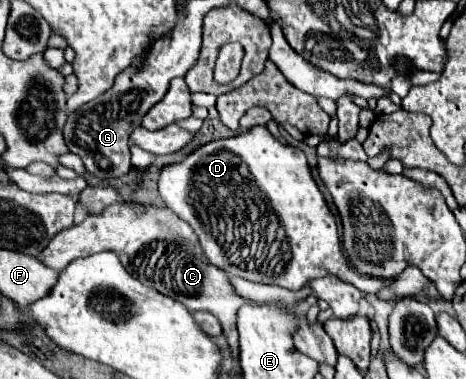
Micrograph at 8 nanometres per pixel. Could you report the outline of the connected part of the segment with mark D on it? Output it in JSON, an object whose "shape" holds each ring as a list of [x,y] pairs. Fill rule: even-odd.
{"shape":[[[263,125],[251,127],[249,131],[227,139],[209,141],[185,155],[179,163],[165,165],[159,173],[157,189],[165,205],[193,227],[205,257],[227,275],[243,277],[255,283],[281,285],[293,291],[301,289],[309,279],[325,275],[337,275],[343,281],[353,283],[363,293],[377,293],[395,281],[369,281],[347,267],[337,235],[337,223],[311,177],[305,153],[299,147],[281,143]]]}

